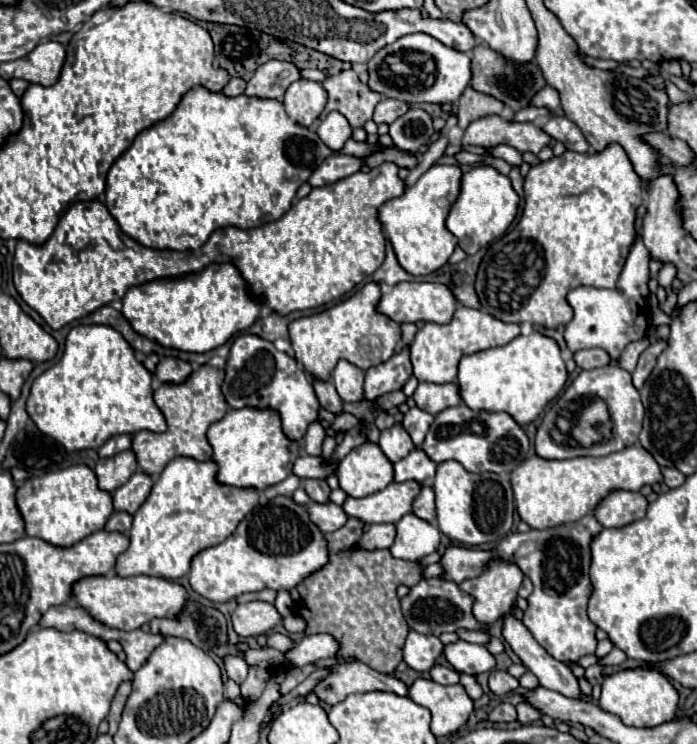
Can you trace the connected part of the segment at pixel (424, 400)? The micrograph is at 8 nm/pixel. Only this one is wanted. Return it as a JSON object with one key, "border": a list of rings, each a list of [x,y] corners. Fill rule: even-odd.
{"border":[[[421,382],[413,394],[413,400],[421,410],[429,414],[439,414],[445,408],[461,404],[461,394],[457,382],[449,382],[449,384]]]}

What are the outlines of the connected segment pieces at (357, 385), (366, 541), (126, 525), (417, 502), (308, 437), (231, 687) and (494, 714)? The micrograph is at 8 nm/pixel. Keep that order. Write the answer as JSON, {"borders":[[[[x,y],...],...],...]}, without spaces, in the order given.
{"borders":[[[[339,360],[333,368],[333,382],[337,388],[337,394],[343,402],[361,402],[363,400],[363,370],[353,366],[347,360]]],[[[371,524],[371,528],[361,538],[361,548],[377,550],[389,548],[395,540],[395,524]]],[[[113,512],[111,518],[109,518],[107,524],[105,524],[105,530],[109,530],[109,532],[113,532],[113,530],[129,532],[129,530],[131,530],[131,522],[133,522],[133,516],[131,516],[131,514],[125,514],[125,512]]],[[[427,482],[421,484],[421,494],[417,494],[417,498],[413,500],[413,514],[427,522],[435,520],[435,496],[433,488]]],[[[319,420],[311,422],[309,428],[307,428],[307,432],[305,432],[305,438],[303,438],[305,452],[313,454],[313,456],[319,456],[321,454],[321,442],[323,442],[323,438],[325,438],[325,430],[323,430],[321,422]]],[[[228,679],[228,681],[225,683],[225,690],[225,698],[232,700],[237,705],[245,705],[245,700],[241,697],[240,686],[237,685],[236,682]]],[[[497,704],[489,714],[487,714],[487,722],[515,722],[517,720],[517,712],[513,704]]]]}

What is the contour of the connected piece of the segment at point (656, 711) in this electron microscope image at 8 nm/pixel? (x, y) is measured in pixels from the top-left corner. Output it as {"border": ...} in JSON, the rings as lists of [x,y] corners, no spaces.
{"border":[[[629,668],[629,670],[619,670],[605,678],[599,698],[599,708],[617,714],[627,726],[653,728],[663,722],[669,722],[677,714],[677,702],[679,702],[677,690],[661,672],[645,668]]]}

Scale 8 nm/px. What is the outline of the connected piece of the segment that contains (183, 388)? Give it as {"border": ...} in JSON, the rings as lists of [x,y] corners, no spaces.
{"border":[[[211,364],[199,366],[195,372],[189,374],[189,378],[181,384],[161,384],[155,390],[155,402],[163,410],[167,420],[167,430],[161,434],[153,434],[149,430],[141,430],[133,436],[133,452],[137,456],[139,468],[149,474],[157,476],[163,472],[169,460],[177,456],[189,456],[195,460],[209,460],[213,456],[213,450],[207,442],[207,428],[221,420],[229,406],[221,394],[221,382],[225,372],[221,368],[213,368]]]}

